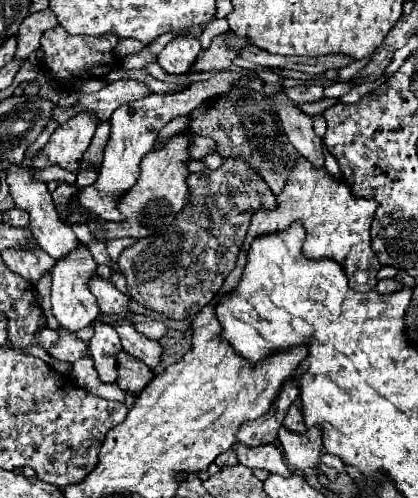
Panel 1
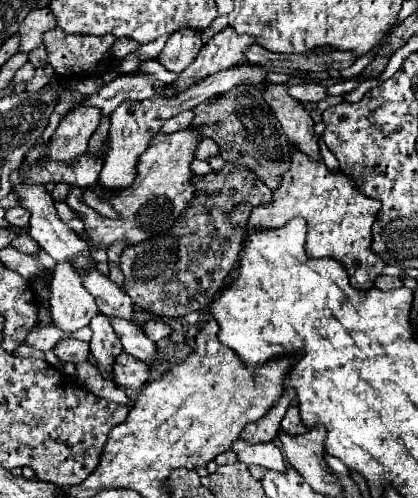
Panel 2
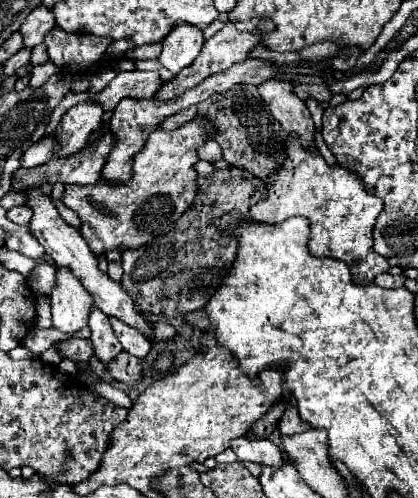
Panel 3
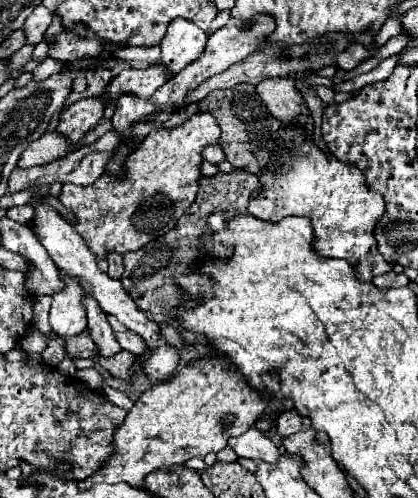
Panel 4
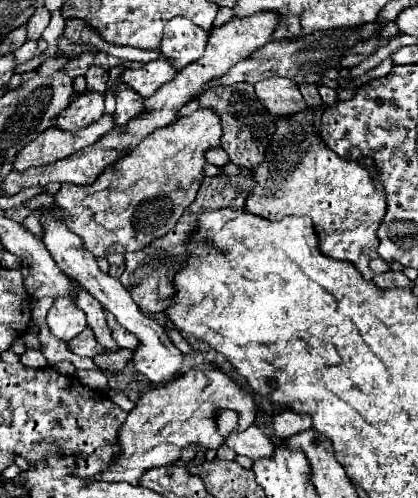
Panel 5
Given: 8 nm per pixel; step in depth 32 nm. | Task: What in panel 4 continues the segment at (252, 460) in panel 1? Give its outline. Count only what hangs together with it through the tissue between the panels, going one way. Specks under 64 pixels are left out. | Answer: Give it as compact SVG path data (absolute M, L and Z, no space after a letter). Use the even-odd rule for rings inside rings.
M250 428L238 438L230 438L228 446L238 454L238 458L250 458L254 462L268 462L276 464L276 458L280 458L280 450L268 436L260 436L256 428Z

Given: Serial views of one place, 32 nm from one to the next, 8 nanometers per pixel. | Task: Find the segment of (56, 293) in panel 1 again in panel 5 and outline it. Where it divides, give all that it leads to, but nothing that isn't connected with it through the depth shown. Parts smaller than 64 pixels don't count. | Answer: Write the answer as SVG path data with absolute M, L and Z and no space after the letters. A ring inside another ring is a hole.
M72 288L68 296L56 296L48 312L48 326L52 334L64 342L72 340L86 328L86 316L80 308L76 308L74 292L76 288Z

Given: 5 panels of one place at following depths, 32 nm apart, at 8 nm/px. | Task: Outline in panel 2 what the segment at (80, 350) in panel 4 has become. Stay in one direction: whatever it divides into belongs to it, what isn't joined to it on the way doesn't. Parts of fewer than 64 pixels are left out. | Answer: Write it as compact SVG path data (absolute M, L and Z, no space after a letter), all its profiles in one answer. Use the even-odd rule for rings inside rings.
M62 338L56 342L56 346L52 348L52 352L58 356L58 360L62 362L82 362L88 358L90 354L90 344L76 340L76 338Z

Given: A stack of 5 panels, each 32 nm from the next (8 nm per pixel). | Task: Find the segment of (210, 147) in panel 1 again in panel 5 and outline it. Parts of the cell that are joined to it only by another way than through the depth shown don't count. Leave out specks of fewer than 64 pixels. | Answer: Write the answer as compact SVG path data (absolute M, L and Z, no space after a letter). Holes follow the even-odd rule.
M210 148L210 152L206 152L204 158L214 166L224 166L228 162L228 154L222 148Z

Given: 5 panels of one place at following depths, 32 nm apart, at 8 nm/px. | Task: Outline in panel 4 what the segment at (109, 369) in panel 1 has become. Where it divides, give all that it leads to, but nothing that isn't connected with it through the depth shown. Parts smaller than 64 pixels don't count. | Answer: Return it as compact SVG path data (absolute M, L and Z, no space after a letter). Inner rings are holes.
M88 296L84 304L88 310L88 330L98 348L98 356L102 356L102 358L114 356L122 348L120 348L118 340L114 338L114 332L106 320L106 314L100 310L100 306L96 304L96 300L92 296Z

